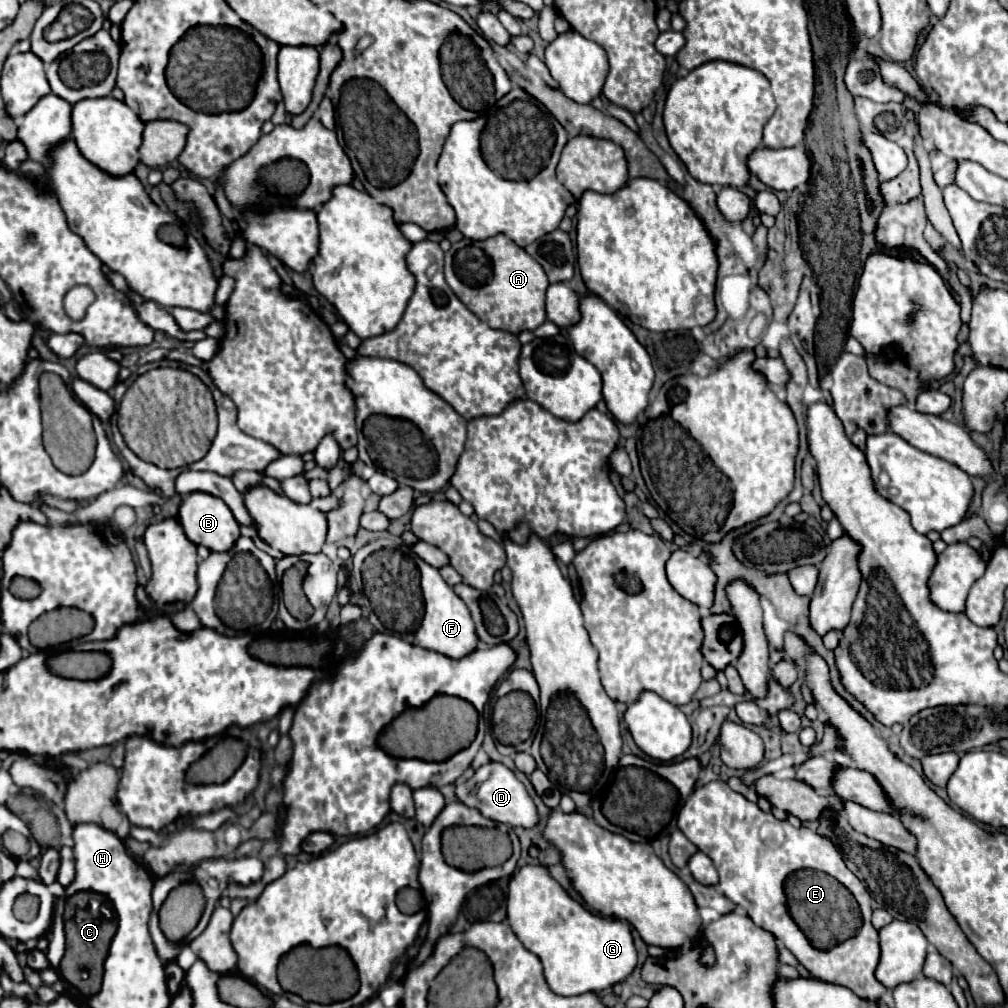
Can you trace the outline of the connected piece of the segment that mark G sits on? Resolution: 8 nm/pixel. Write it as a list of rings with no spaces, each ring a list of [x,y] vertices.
[[[523,866],[509,882],[507,894],[507,920],[511,930],[523,942],[527,950],[539,956],[549,988],[561,996],[575,996],[585,992],[601,992],[623,982],[637,966],[637,950],[629,924],[619,918],[603,918],[585,910],[575,902],[547,872],[545,866]]]

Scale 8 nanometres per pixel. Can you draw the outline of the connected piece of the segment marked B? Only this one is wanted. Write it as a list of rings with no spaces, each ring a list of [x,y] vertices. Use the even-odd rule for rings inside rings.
[[[191,492],[187,498],[183,498],[177,520],[181,522],[191,542],[201,544],[213,552],[227,552],[227,548],[231,548],[231,544],[235,544],[235,540],[239,538],[239,524],[229,506],[221,498],[205,492]]]

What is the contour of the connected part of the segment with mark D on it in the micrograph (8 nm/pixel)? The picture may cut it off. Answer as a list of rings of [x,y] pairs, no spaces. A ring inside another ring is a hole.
[[[487,762],[473,770],[473,774],[463,782],[455,786],[455,796],[459,802],[463,802],[469,808],[479,810],[485,818],[491,818],[495,822],[511,824],[511,826],[523,826],[531,828],[537,824],[537,808],[527,794],[525,786],[515,778],[515,774],[501,762]]]

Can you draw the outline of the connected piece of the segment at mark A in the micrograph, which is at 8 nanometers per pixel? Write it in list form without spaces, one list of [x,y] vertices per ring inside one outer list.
[[[505,234],[487,240],[463,238],[445,252],[445,280],[455,296],[485,324],[519,334],[545,322],[545,290],[549,286],[543,268]]]

